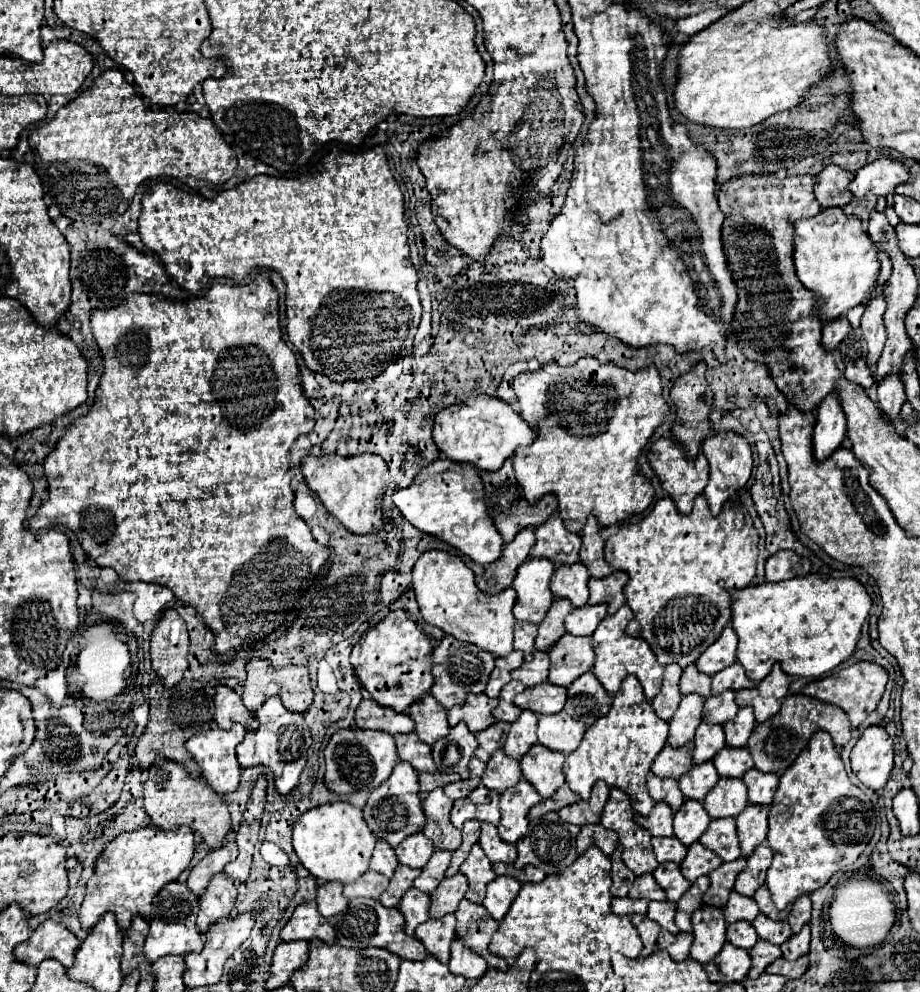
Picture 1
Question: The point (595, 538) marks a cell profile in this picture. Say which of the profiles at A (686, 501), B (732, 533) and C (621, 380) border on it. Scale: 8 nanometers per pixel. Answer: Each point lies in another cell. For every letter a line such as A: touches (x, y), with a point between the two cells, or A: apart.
A: apart
B: touches (605, 559)
C: touches (596, 521)

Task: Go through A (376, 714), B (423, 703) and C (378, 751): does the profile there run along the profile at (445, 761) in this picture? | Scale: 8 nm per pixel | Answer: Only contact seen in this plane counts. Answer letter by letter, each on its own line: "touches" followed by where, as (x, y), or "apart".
A: apart
B: touches (441, 737)
C: apart

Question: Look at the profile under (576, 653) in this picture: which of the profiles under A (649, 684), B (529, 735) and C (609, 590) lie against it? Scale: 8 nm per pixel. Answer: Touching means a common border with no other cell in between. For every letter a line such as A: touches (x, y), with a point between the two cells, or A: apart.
A: touches (593, 652)
B: apart
C: apart

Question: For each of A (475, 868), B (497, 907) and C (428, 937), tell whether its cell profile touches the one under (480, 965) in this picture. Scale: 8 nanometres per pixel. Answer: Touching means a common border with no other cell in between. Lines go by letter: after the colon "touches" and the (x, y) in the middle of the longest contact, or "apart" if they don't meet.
A: apart
B: apart
C: touches (449, 951)

